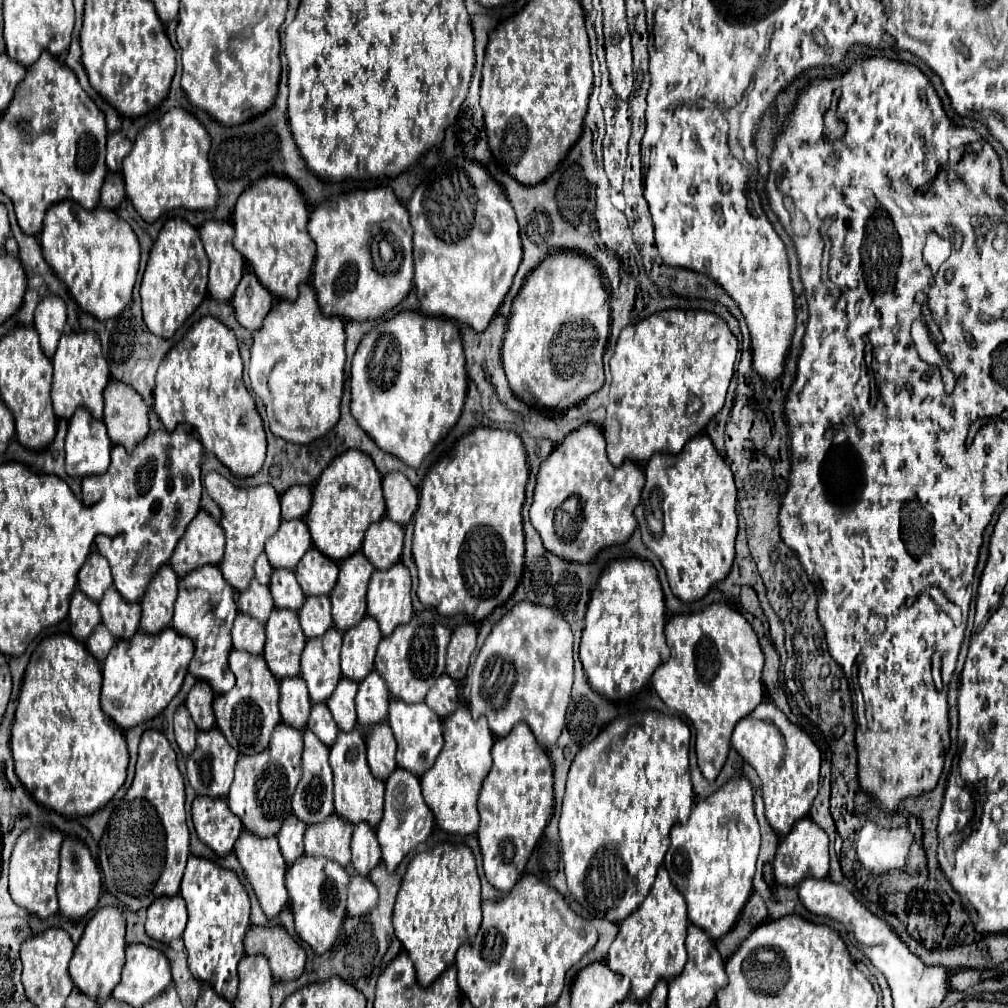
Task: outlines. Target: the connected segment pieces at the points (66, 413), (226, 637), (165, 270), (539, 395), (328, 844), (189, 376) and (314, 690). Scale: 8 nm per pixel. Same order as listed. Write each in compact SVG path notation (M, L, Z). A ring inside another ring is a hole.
M63 333L53 355L53 387L51 401L57 417L69 419L77 407L87 407L95 419L103 417L103 389L109 383L107 361L101 353L95 333Z
M207 565L191 571L179 581L178 596L174 604L171 625L177 633L187 635L195 643L195 655L189 663L189 673L201 681L207 681L217 695L227 693L235 685L235 677L229 671L227 657L233 649L231 645L231 625L237 617L235 591L221 575L217 565Z
M169 219L159 237L155 239L147 269L141 281L141 303L145 325L157 337L173 337L173 333L185 323L185 319L197 309L207 295L207 271L209 261L199 239L199 231L185 219Z
M559 251L547 255L527 275L527 281L517 293L509 313L501 363L513 393L531 407L543 405L553 409L569 409L599 391L603 385L601 359L609 337L609 315L609 291L595 261L575 251Z
M333 813L327 821L319 825L309 825L305 831L305 855L311 857L325 857L341 867L349 867L351 863L351 841L353 823L345 817Z
M201 317L165 355L155 377L153 397L153 411L167 431L173 431L177 423L189 423L199 431L205 451L213 453L231 473L247 477L261 469L265 461L263 423L243 383L237 339L221 321Z
M331 627L323 637L313 637L305 643L301 655L301 677L307 681L313 703L325 703L341 679L341 639L341 631Z

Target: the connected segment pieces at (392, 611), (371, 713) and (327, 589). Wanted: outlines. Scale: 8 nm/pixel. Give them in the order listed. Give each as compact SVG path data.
M397 563L385 571L381 571L381 569L373 571L373 577L369 581L369 591L367 591L367 615L375 617L379 621L383 635L391 635L397 625L411 621L411 617L413 617L411 575L403 563Z
M375 669L359 683L359 693L355 701L357 701L357 719L363 731L387 719L389 693L387 693L387 685L383 677L379 677Z
M311 547L299 561L295 575L305 595L329 595L335 587L339 565Z

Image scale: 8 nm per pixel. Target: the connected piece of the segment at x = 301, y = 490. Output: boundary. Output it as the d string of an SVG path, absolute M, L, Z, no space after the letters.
M293 485L281 495L281 517L283 519L301 519L305 517L311 505L311 487Z

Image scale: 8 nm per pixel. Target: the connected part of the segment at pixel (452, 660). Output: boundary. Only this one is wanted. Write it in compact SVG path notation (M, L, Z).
M471 621L461 623L451 637L451 643L447 647L447 675L455 681L463 681L471 655L475 651L475 639L477 639L477 627Z

